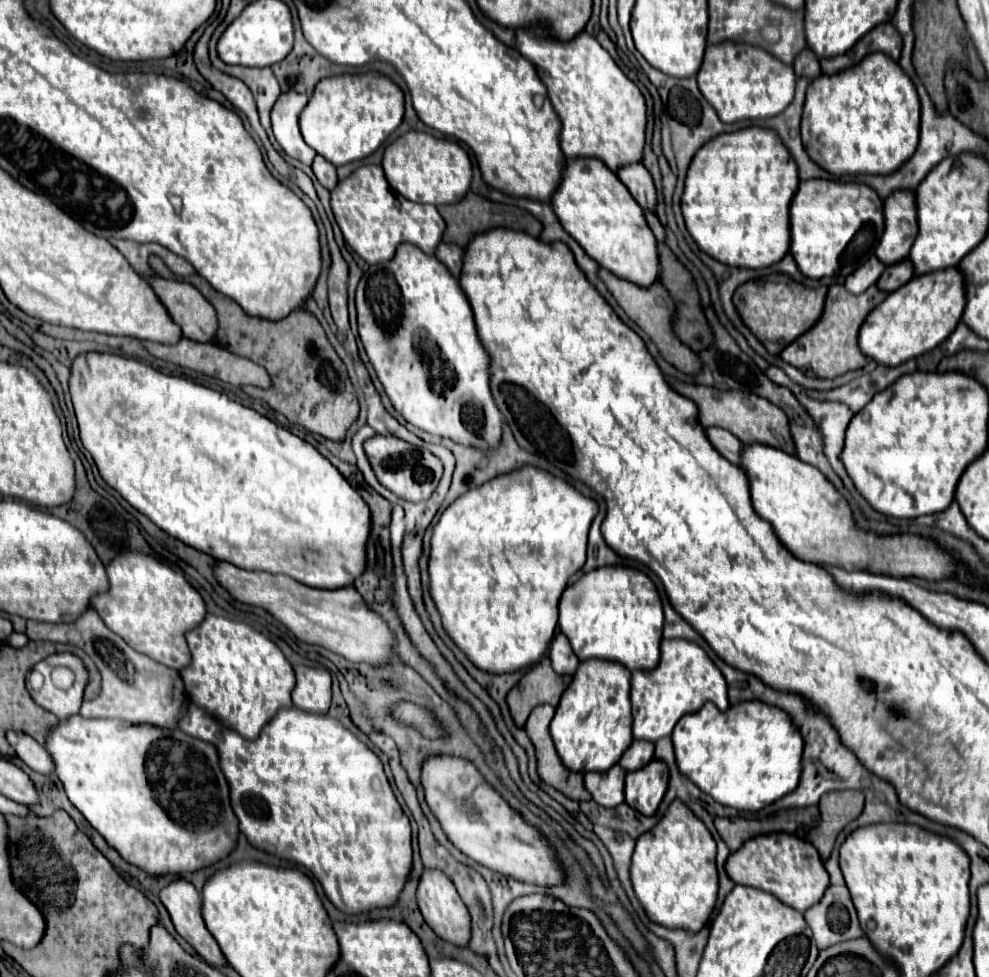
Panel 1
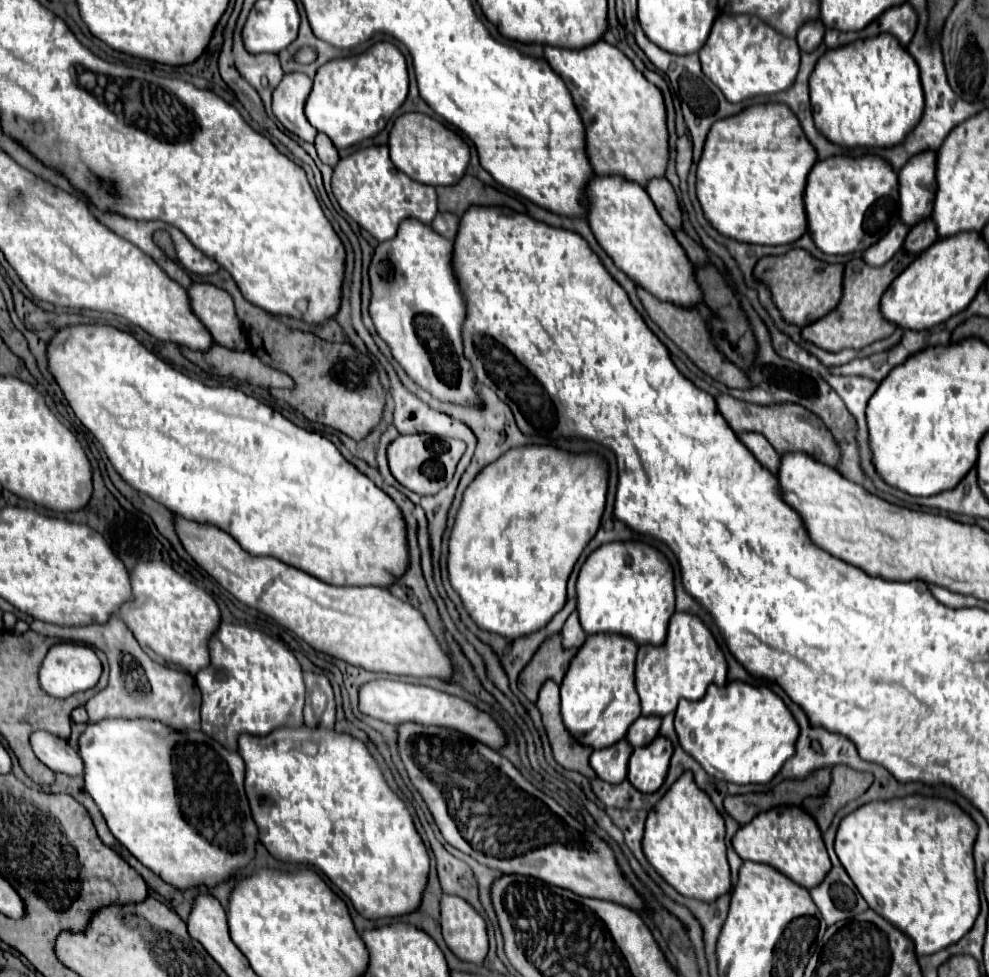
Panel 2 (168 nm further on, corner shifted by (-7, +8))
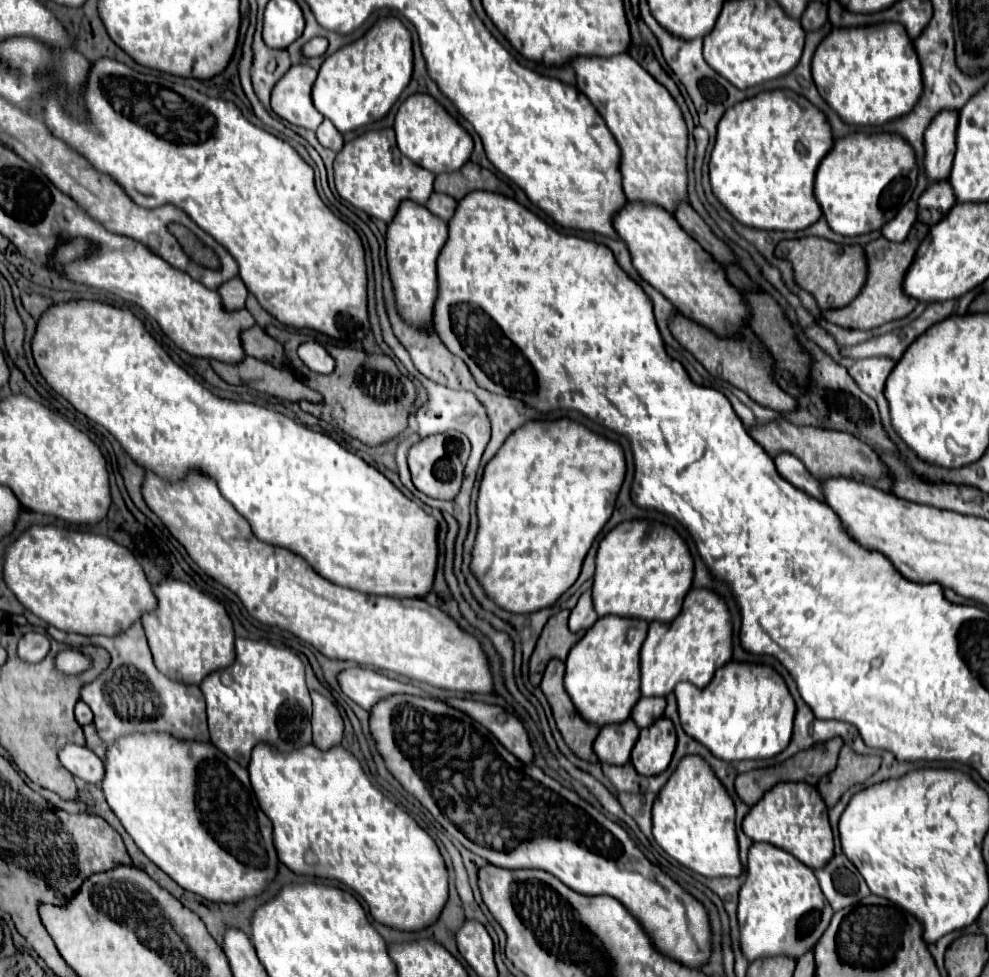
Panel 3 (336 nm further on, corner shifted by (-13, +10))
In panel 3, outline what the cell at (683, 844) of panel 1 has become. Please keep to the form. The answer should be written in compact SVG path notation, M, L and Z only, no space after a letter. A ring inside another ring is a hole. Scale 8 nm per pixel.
M688 754L680 760L656 796L652 822L656 842L686 868L710 878L740 876L742 864L738 858L734 800L702 756Z

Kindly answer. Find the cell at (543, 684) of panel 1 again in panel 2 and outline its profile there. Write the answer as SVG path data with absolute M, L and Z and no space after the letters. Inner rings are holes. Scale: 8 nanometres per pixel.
M560 634L550 636L534 654L530 664L522 670L518 678L520 692L530 700L538 700L538 692L546 680L554 680L556 684L562 682L576 650L564 650L560 644Z

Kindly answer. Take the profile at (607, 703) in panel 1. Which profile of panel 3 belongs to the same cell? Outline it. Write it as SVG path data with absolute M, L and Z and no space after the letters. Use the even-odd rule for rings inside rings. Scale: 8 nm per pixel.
M598 618L596 626L578 640L566 658L564 686L588 722L598 726L624 722L636 700L640 700L640 648L648 632L648 622L628 622L628 618Z

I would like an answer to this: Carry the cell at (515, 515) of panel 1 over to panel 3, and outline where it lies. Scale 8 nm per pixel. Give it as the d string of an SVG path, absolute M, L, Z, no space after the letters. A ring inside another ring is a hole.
M562 418L556 422L530 420L508 436L508 442L486 464L478 496L478 538L472 552L472 570L488 596L504 610L524 614L552 606L578 578L584 556L612 516L616 496L626 476L620 444Z

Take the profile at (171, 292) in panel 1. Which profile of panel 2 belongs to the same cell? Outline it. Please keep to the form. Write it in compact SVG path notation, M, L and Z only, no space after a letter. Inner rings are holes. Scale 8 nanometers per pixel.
M192 284L188 288L190 308L210 332L212 340L226 348L248 350L248 340L234 312L234 302L228 292L212 284Z

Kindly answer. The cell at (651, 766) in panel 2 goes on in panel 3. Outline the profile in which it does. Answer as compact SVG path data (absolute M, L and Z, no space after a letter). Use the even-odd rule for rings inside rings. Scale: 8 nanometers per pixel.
M662 716L640 732L630 762L642 776L656 776L670 764L676 748L676 730L670 718Z

